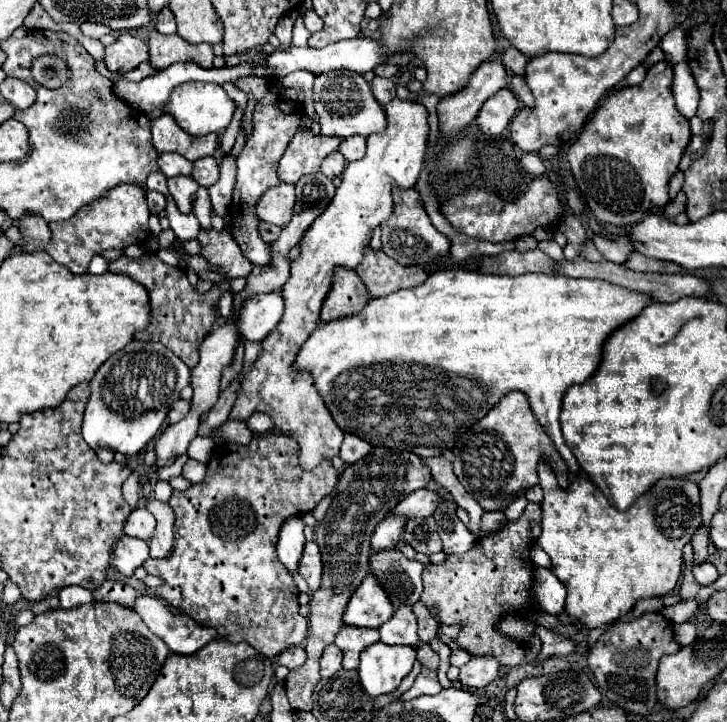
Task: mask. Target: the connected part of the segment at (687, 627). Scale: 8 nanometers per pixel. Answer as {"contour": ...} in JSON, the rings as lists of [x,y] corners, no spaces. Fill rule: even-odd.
{"contour":[[[682,622],[674,628],[674,636],[676,636],[676,642],[680,646],[688,646],[696,638],[696,628],[690,622]]]}

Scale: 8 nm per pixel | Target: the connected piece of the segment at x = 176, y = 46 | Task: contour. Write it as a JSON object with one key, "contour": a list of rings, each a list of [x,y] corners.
{"contour":[[[158,30],[150,32],[150,40],[148,40],[148,48],[150,48],[150,64],[156,70],[168,68],[170,64],[176,62],[196,62],[202,68],[212,66],[212,46],[188,46],[188,42],[184,42],[178,34],[172,36],[164,36]]]}

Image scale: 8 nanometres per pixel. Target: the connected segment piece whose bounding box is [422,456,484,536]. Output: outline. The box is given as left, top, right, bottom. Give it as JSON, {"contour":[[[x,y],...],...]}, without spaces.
{"contour":[[[436,456],[436,458],[422,458],[422,462],[426,466],[430,466],[430,472],[432,472],[432,480],[438,482],[444,490],[448,490],[454,498],[454,502],[464,508],[470,516],[470,532],[478,536],[478,528],[480,528],[480,520],[482,520],[482,514],[484,510],[478,506],[478,502],[474,502],[474,498],[470,498],[464,490],[464,486],[454,478],[454,472],[452,472],[452,464],[444,458],[444,456]]]}

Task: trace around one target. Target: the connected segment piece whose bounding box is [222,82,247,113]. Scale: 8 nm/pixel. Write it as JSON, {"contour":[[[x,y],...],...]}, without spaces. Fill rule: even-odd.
{"contour":[[[227,82],[226,84],[222,85],[222,88],[226,91],[228,96],[234,100],[237,105],[239,105],[244,113],[244,110],[246,109],[247,104],[247,95],[242,92],[240,89],[238,89],[233,83]]]}

